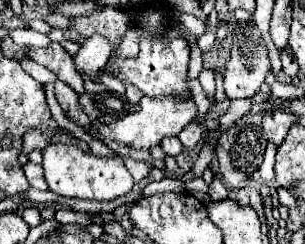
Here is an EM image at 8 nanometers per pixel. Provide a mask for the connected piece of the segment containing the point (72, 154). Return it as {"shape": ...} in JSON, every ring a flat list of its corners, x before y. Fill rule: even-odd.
{"shape":[[49,144,43,150,43,170,49,190,67,198,87,198,87,200,115,200,125,196,133,188,133,176,123,164,121,156,99,158,91,150,83,150,77,144]]}

